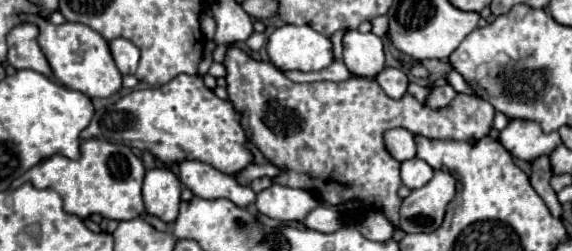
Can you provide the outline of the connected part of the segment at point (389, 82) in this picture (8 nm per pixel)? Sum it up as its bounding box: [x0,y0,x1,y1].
[375,68,407,98]

